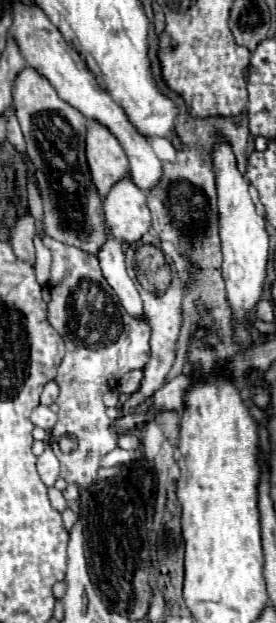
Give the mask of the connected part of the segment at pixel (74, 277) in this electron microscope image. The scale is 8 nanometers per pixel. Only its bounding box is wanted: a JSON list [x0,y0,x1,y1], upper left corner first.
[42,236,150,490]

